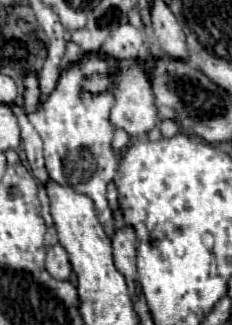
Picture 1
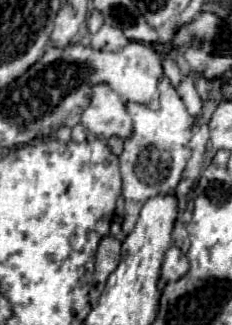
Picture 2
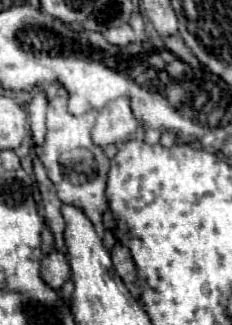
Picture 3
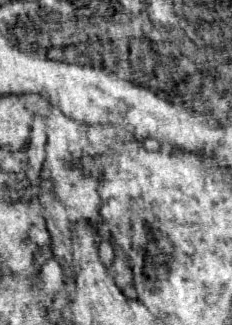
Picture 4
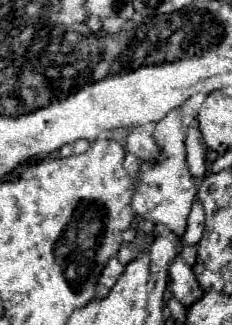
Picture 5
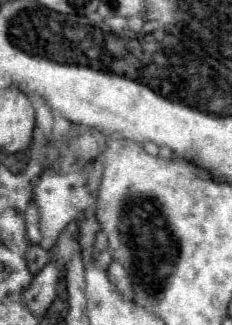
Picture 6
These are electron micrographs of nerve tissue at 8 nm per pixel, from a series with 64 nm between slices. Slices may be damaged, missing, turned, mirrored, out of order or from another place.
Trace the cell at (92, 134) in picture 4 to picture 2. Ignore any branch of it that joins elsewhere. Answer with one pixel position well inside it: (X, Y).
(106, 116)

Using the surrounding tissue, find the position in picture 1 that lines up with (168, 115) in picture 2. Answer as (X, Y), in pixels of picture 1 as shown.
(63, 115)

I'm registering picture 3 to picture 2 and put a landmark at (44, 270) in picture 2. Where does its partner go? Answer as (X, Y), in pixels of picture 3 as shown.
(187, 270)

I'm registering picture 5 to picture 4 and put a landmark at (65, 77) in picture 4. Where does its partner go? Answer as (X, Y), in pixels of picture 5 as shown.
(166, 77)

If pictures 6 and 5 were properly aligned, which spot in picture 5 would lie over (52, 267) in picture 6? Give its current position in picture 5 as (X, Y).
(179, 267)

